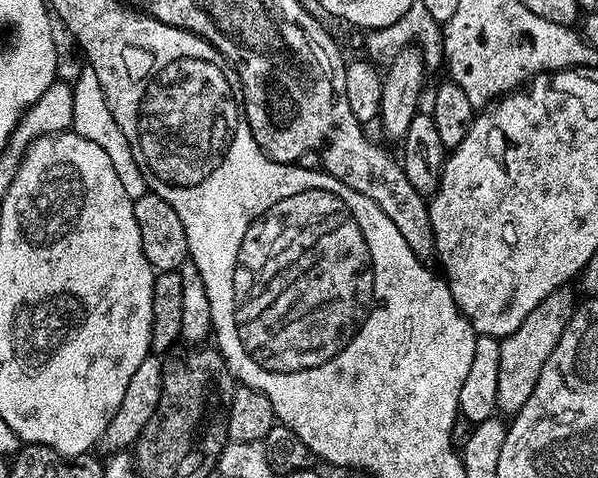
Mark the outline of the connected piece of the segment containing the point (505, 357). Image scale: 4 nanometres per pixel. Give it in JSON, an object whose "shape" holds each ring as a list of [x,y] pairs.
{"shape":[[[562,288],[549,294],[525,317],[525,323],[521,323],[517,331],[499,341],[495,407],[500,414],[504,413],[504,418],[514,418],[521,411],[521,407],[525,407],[529,395],[533,395],[533,387],[537,387],[537,379],[541,379],[541,367],[545,367],[545,359],[553,355],[553,347],[557,347],[569,320],[567,292],[566,288]]]}

